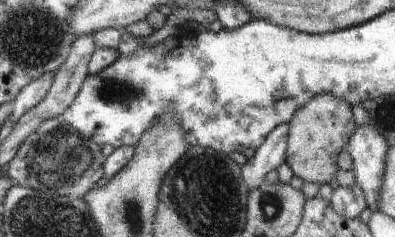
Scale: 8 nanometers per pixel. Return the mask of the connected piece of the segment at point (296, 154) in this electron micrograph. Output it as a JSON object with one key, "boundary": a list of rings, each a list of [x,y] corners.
{"boundary":[[[332,93],[314,95],[304,107],[298,107],[288,127],[285,162],[290,165],[292,174],[316,185],[328,184],[335,177],[336,169],[339,169],[336,165],[338,153],[347,146],[350,135],[357,127],[350,103]]]}

